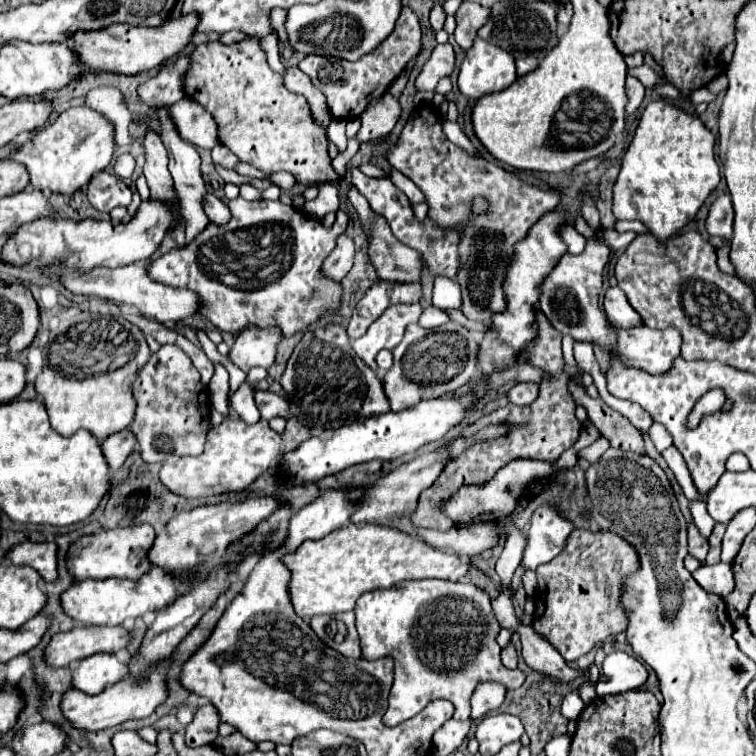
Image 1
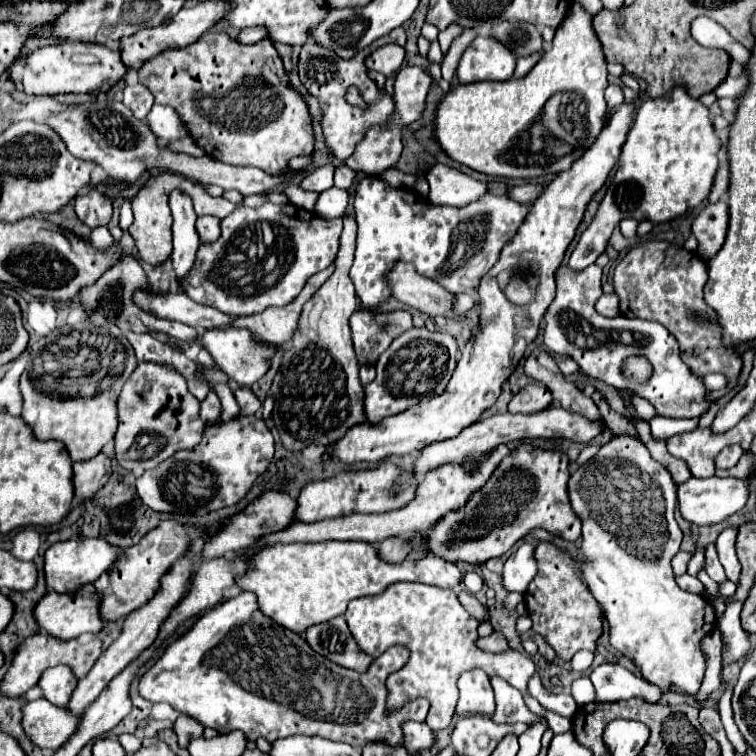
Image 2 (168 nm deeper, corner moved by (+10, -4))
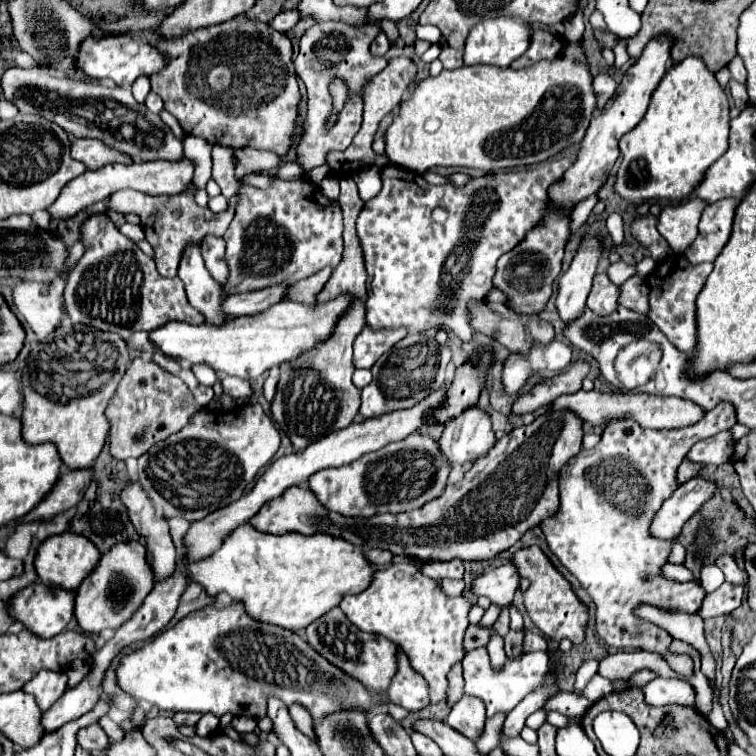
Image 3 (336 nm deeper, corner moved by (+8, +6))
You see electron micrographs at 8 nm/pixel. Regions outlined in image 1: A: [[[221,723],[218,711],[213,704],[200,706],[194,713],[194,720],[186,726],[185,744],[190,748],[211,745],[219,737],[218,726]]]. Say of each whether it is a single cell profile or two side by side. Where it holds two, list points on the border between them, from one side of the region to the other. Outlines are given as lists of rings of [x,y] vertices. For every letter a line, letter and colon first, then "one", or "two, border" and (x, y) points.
A: one

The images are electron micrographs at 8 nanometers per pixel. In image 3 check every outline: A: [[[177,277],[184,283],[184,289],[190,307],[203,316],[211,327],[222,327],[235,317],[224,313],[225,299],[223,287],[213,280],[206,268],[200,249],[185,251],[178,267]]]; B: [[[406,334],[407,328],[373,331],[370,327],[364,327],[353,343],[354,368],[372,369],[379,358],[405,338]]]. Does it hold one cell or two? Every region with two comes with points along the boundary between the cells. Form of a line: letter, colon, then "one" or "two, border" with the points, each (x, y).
A: one
B: one

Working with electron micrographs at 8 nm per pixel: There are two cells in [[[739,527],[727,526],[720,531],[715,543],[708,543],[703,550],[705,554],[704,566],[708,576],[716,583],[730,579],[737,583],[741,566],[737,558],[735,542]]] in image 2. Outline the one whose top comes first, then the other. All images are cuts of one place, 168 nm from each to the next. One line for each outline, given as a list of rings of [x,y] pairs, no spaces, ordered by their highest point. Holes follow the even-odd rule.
[[[727,526],[720,531],[720,535],[715,541],[715,548],[721,566],[725,570],[727,579],[737,583],[740,577],[741,566],[737,558],[735,542],[738,535],[739,527]]]
[[[708,543],[703,550],[703,554],[705,554],[703,568],[706,569],[708,576],[710,576],[712,580],[715,580],[716,583],[720,583],[724,579],[727,579],[725,570],[720,564],[718,553],[715,548],[715,543]]]

